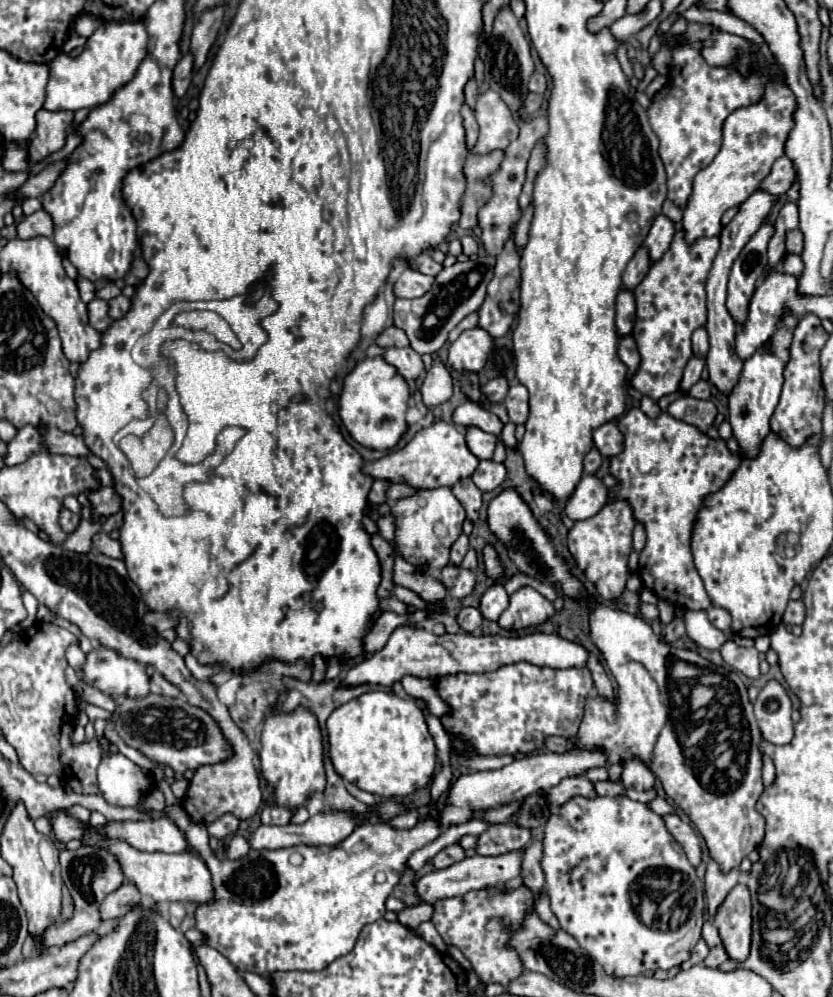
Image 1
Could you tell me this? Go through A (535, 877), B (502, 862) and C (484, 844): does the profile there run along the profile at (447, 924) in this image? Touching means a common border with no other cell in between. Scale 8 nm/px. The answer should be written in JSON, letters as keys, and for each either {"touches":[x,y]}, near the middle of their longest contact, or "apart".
{"A":{"touches":[529,888]},"B":{"touches":[467,891]},"C":"apart"}

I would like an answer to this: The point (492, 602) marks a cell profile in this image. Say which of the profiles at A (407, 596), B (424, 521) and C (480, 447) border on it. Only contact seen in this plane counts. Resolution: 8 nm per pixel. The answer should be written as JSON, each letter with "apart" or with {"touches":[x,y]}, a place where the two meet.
{"A":"apart","B":"apart","C":"apart"}

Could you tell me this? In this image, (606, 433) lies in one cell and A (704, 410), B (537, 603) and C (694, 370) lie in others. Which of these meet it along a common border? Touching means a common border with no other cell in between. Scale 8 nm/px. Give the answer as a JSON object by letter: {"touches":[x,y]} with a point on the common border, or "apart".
{"A":"apart","B":"apart","C":"apart"}

